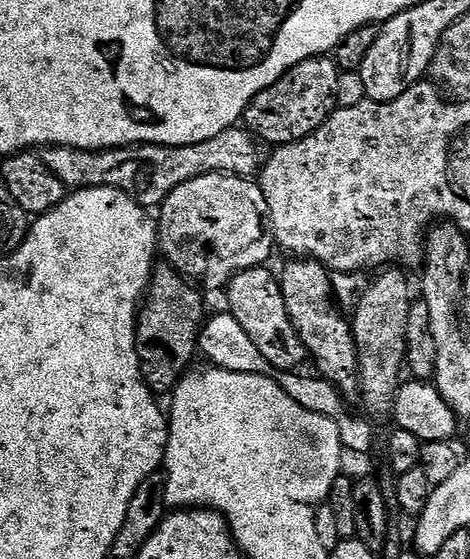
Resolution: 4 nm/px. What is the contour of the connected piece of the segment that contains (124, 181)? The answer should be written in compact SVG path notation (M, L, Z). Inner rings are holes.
M236 125L197 145L162 147L160 143L144 143L134 147L113 147L106 151L82 151L76 147L47 145L42 148L41 158L43 164L69 189L112 187L124 191L140 207L155 209L165 202L170 191L177 189L177 185L185 185L185 181L193 177L216 173L254 176L261 159L251 155L251 143L251 132Z

